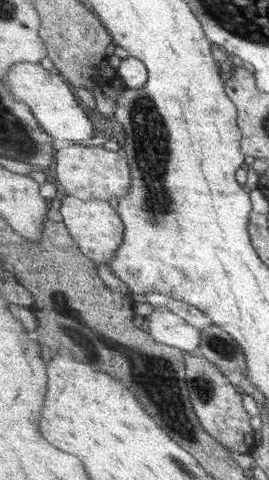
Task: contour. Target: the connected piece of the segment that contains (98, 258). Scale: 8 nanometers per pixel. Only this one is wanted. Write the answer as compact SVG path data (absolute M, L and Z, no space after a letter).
M66 195L62 197L60 211L64 216L66 228L72 233L72 237L78 241L82 253L92 261L110 263L125 238L125 224L118 210L114 209L108 201L86 201L76 196Z

